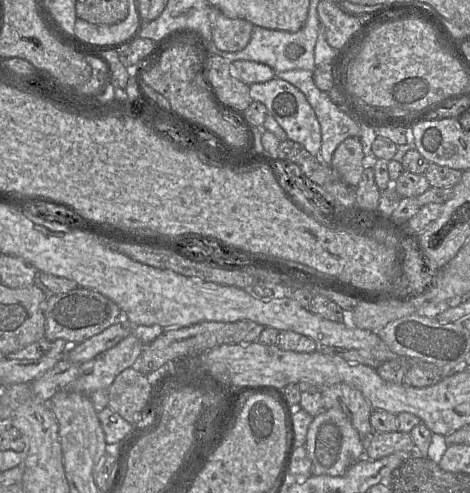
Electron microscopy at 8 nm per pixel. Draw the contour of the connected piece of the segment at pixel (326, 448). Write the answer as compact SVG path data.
M323 409L313 417L305 447L312 462L312 475L342 476L365 456L365 445L348 417L337 409Z

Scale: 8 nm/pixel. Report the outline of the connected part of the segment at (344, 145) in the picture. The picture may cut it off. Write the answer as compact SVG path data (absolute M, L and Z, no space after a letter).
M348 137L334 151L331 167L345 184L356 188L368 161L369 156L365 155L361 140Z

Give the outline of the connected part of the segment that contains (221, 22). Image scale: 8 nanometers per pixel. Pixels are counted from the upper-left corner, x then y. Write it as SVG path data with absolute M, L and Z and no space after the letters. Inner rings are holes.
M210 7L209 21L213 42L217 49L238 52L248 45L254 29L251 22L229 18L216 7Z

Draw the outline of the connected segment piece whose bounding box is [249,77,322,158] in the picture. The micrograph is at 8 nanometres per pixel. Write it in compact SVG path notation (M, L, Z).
M275 77L267 82L251 84L249 91L253 101L265 105L268 113L275 118L286 132L289 140L300 143L309 153L319 158L322 141L320 124L313 108L298 88L283 79Z

